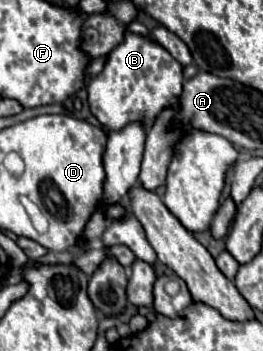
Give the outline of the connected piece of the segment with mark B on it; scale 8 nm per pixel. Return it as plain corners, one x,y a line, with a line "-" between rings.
126,33
124,41
108,55
102,73
86,87
90,113
110,131
120,131
132,121
144,121
144,127
152,127
164,107
178,107
182,83
182,65
164,47
142,35

